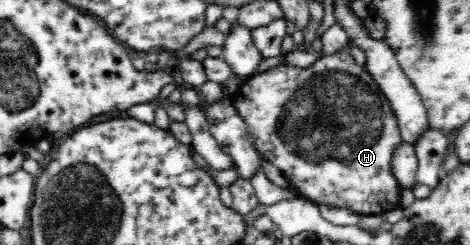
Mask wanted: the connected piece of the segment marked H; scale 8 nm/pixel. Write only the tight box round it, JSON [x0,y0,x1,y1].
[231,40,402,215]

